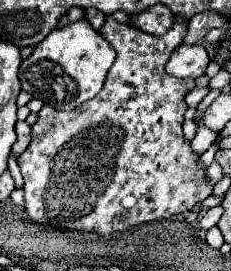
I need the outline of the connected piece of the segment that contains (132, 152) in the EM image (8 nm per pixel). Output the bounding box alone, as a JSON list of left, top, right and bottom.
[18,16,212,234]

